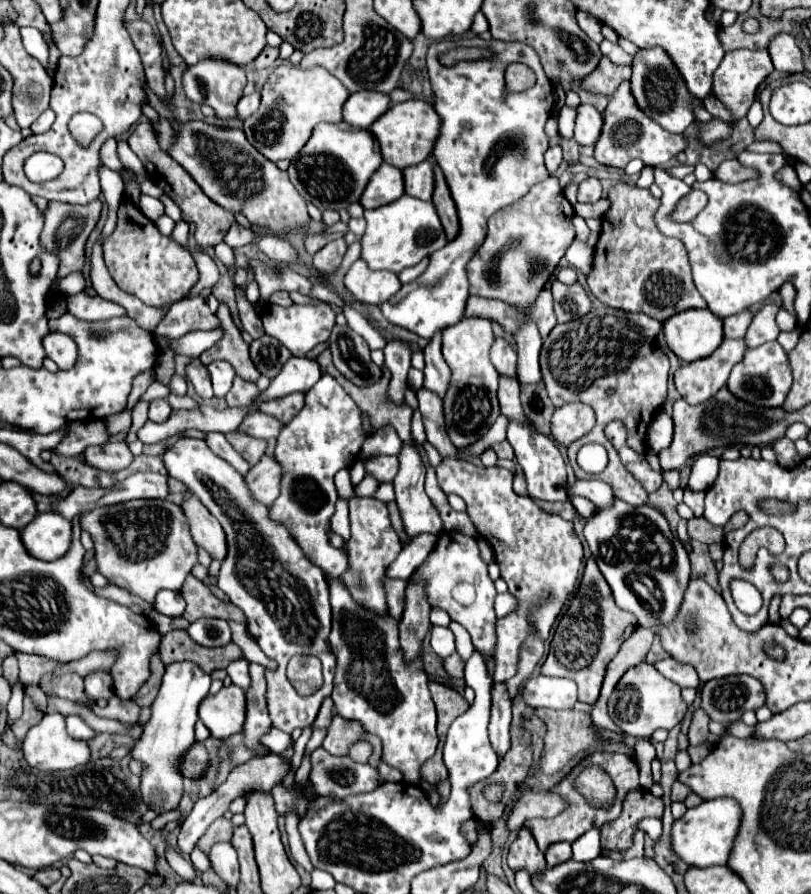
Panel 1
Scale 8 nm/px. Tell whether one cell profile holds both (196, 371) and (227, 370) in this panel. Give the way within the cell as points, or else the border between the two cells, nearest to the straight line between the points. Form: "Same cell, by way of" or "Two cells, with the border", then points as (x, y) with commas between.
Two cells, with the border (208, 366), (210, 378), (212, 379), (214, 398)

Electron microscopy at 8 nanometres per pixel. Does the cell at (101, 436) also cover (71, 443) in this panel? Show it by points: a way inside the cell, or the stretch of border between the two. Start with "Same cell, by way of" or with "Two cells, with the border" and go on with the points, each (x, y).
Same cell, by way of (86, 440)

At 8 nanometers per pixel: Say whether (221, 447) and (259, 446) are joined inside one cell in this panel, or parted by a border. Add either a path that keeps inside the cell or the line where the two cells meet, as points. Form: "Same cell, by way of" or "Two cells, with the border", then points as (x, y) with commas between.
Two cells, with the border (226, 434), (227, 441), (233, 446), (233, 449), (236, 449), (237, 453), (240, 453), (241, 457), (244, 457), (245, 461), (251, 466)

